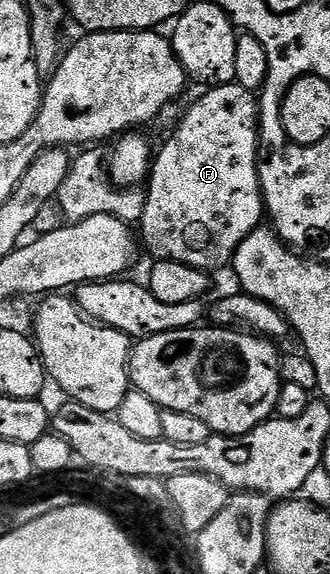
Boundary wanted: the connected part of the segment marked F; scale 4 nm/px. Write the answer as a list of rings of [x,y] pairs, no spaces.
[[[235,82],[220,84],[216,88],[208,88],[205,96],[200,96],[188,108],[188,113],[180,120],[180,125],[172,132],[172,137],[165,142],[155,153],[150,164],[150,171],[146,181],[146,206],[138,225],[139,235],[142,237],[142,244],[148,247],[153,261],[169,260],[170,262],[182,262],[186,266],[213,270],[212,268],[225,268],[231,265],[238,246],[244,239],[261,227],[265,219],[266,209],[264,207],[264,193],[260,190],[260,105],[257,93],[246,90]]]

